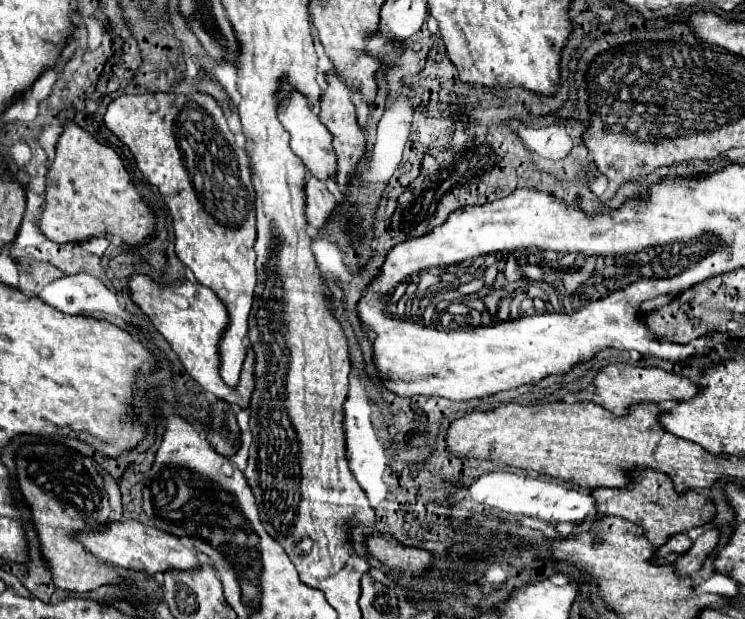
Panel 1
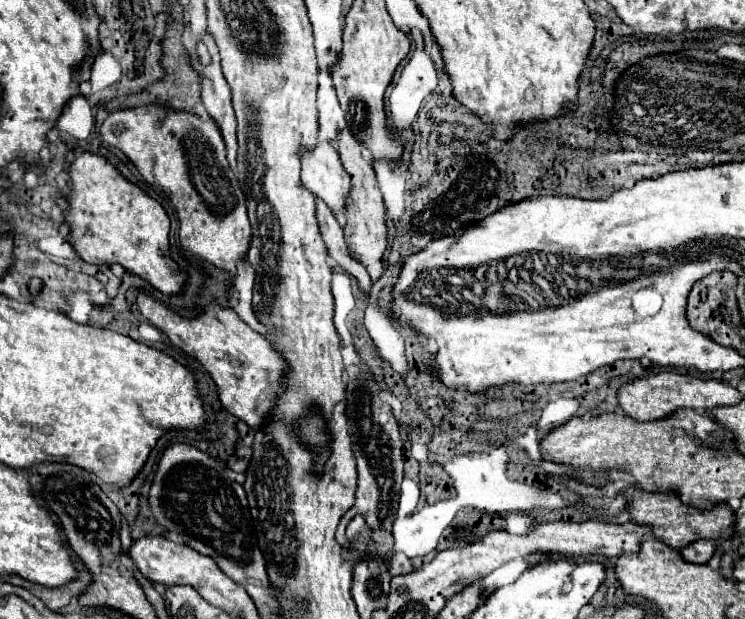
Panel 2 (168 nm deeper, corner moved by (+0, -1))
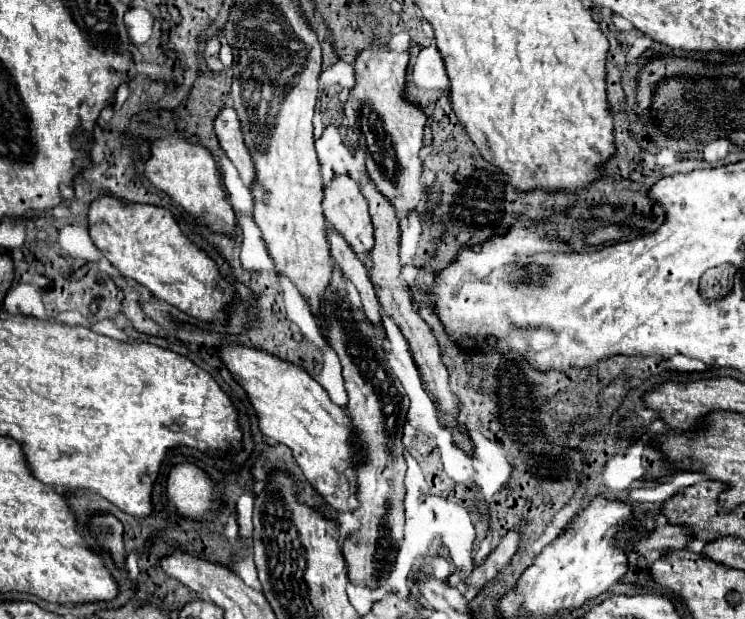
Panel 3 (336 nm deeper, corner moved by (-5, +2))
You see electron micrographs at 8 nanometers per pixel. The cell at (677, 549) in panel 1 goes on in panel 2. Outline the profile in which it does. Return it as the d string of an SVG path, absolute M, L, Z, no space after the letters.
M695 540L683 548L683 560L693 564L707 564L715 552L713 540Z

